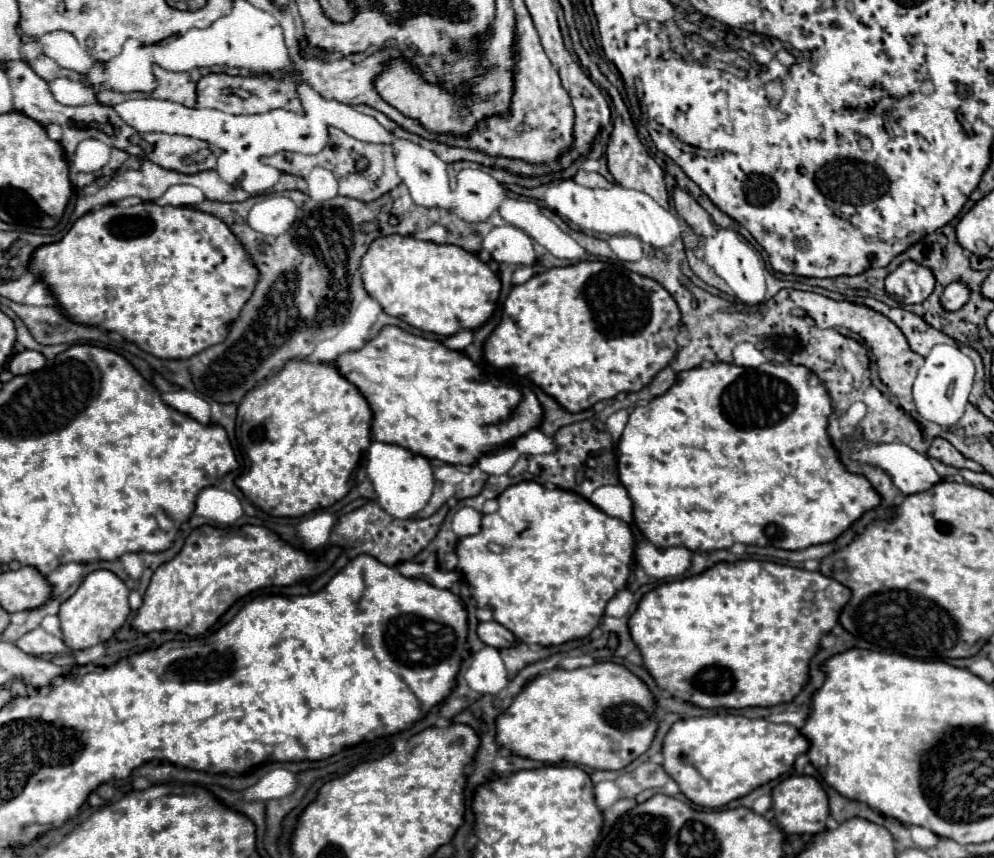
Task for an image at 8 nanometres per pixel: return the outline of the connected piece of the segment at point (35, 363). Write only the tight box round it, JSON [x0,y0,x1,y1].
[8,350,46,374]

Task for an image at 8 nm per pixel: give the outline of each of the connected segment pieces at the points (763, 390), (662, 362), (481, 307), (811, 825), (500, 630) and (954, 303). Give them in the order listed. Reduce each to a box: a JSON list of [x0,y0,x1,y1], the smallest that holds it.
[[618,362,882,552],[484,262,682,412],[360,234,502,336],[772,776,830,834],[478,622,516,650],[940,282,970,310]]

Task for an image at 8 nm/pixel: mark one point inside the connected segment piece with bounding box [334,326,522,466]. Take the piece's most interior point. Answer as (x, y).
(423, 400)

